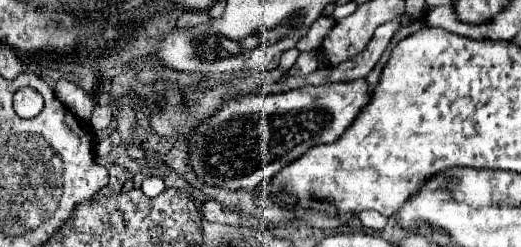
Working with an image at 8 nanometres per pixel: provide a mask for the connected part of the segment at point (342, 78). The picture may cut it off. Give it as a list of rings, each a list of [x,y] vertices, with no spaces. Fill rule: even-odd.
[[[401,16],[381,24],[371,42],[367,44],[367,48],[363,52],[359,52],[355,58],[349,58],[337,66],[329,66],[325,70],[315,70],[313,74],[307,76],[295,76],[295,78],[281,78],[279,84],[287,90],[291,88],[301,88],[305,84],[323,84],[323,82],[349,82],[349,80],[357,80],[357,78],[365,78],[373,66],[379,62],[381,54],[385,52],[385,48],[389,46],[393,34],[401,28]]]

